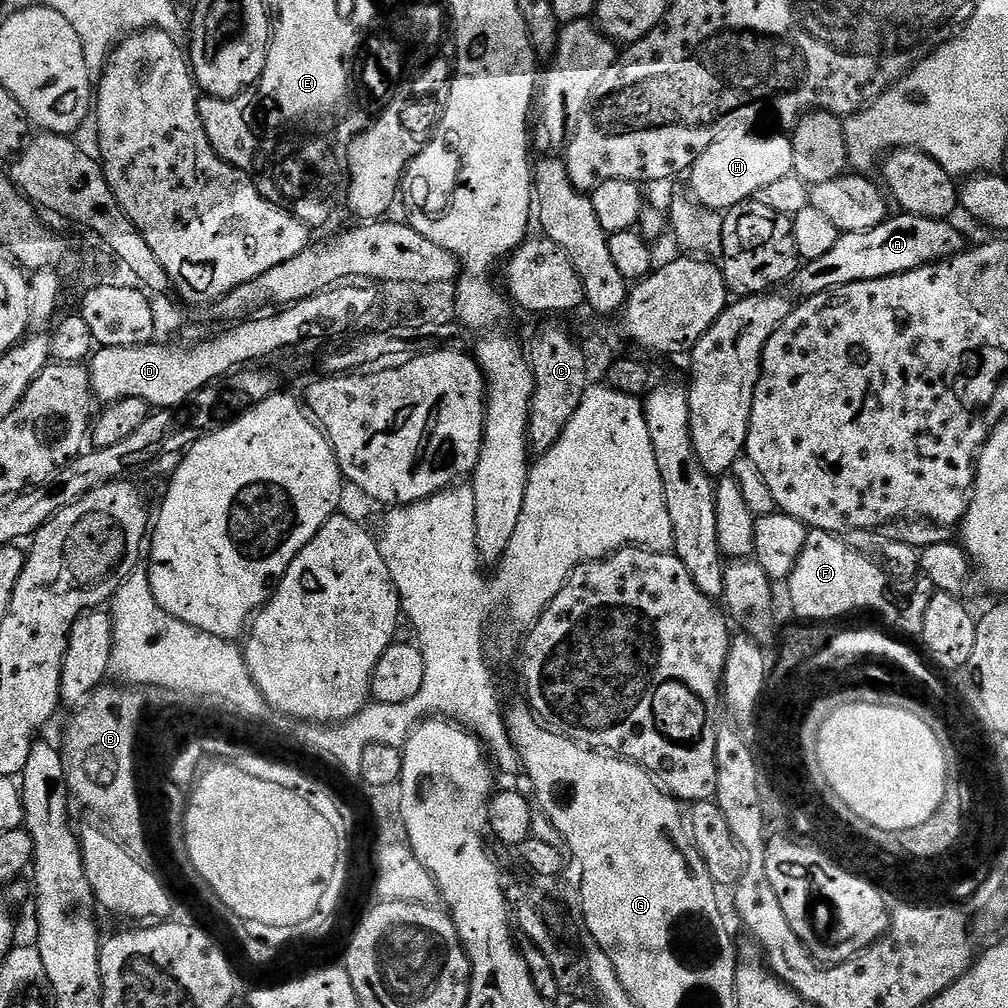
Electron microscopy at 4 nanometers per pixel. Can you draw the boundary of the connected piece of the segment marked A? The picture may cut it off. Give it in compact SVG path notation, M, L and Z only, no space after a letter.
M892 214L878 226L860 233L843 233L834 247L822 258L801 263L794 285L801 297L817 296L843 284L859 280L881 280L920 268L924 264L935 264L965 251L964 236L948 220L931 220L921 216Z

